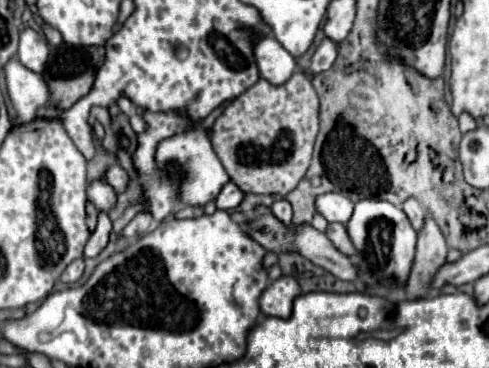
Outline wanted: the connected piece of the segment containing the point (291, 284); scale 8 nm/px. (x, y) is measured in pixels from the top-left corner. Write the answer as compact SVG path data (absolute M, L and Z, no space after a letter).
M280 276L278 280L270 282L266 292L260 296L260 310L266 316L278 316L286 318L292 312L292 302L296 296L300 296L300 284L294 276Z

